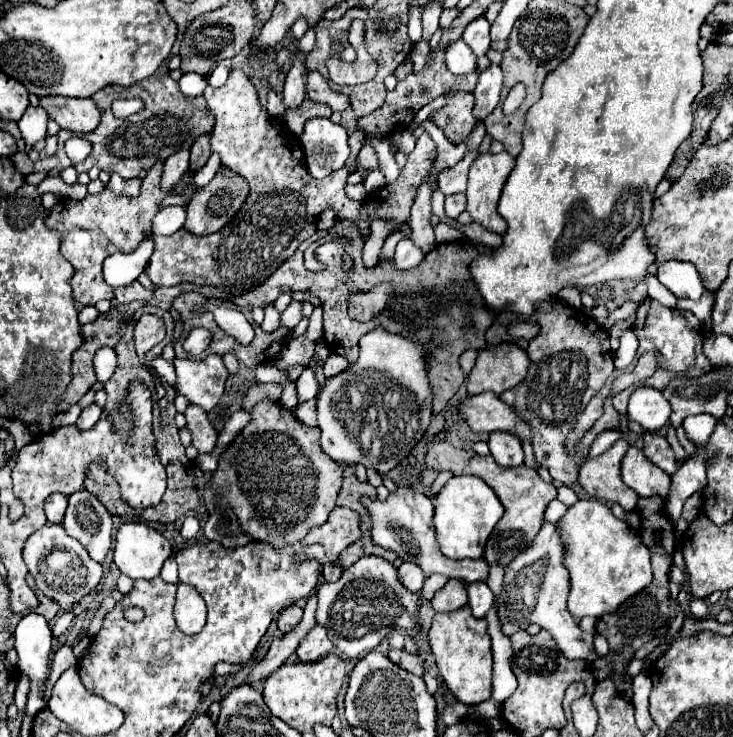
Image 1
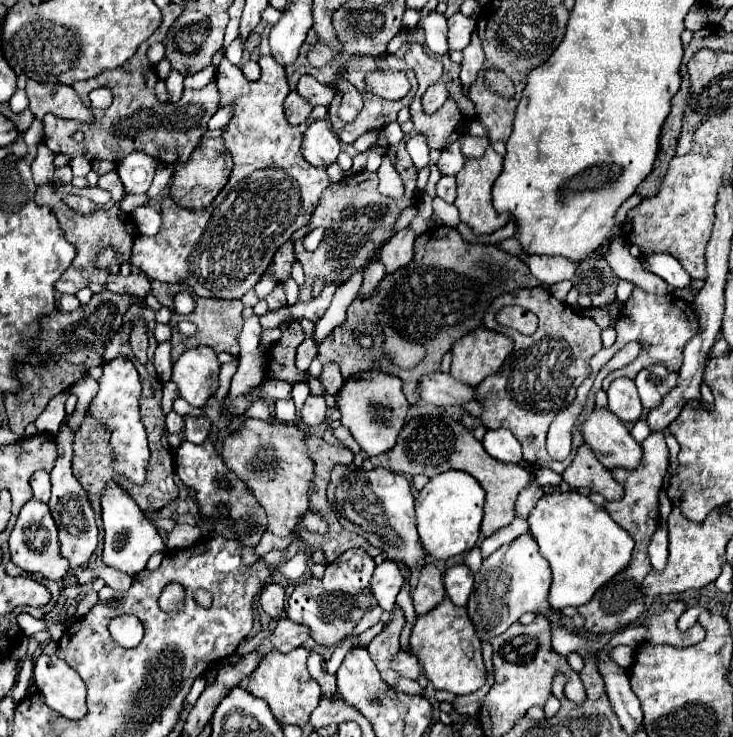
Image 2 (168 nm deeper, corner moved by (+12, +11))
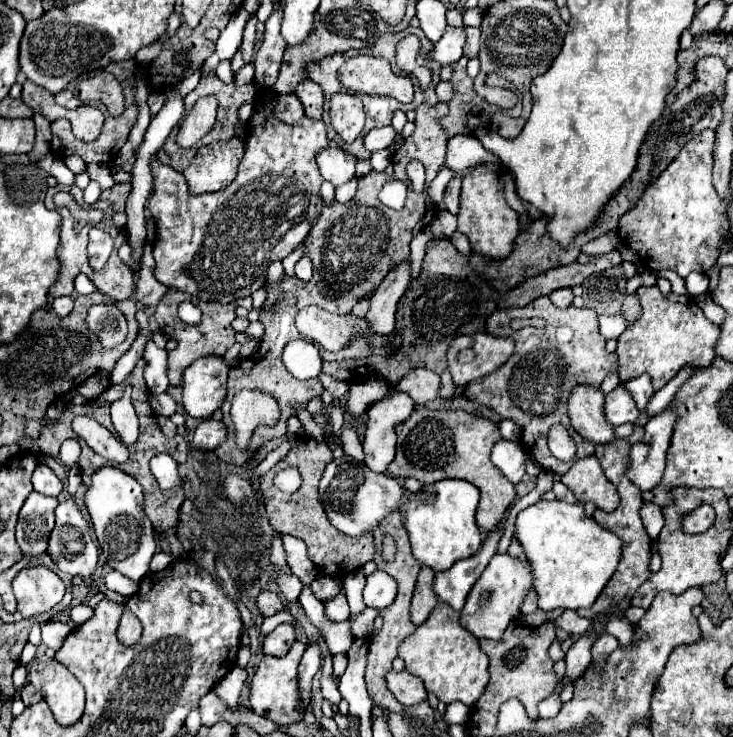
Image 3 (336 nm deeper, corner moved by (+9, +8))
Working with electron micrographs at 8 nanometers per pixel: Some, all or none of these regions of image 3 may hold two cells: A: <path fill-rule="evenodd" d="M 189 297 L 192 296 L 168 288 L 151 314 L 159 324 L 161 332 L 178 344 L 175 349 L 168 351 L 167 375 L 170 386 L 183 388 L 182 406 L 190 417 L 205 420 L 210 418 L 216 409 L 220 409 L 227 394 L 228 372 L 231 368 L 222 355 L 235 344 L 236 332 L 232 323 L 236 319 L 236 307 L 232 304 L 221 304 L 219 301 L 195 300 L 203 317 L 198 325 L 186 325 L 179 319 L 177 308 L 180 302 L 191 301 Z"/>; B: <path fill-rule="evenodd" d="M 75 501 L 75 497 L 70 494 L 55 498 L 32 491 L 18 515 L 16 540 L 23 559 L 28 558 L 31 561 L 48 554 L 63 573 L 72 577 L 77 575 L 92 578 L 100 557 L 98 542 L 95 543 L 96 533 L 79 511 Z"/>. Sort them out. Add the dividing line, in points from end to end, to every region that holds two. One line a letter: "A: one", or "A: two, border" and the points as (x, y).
A: two, border (221, 356), (210, 354), (193, 360), (184, 369), (180, 386)
B: two, border (58, 498), (58, 503), (54, 508), (54, 524), (49, 534), (47, 553)

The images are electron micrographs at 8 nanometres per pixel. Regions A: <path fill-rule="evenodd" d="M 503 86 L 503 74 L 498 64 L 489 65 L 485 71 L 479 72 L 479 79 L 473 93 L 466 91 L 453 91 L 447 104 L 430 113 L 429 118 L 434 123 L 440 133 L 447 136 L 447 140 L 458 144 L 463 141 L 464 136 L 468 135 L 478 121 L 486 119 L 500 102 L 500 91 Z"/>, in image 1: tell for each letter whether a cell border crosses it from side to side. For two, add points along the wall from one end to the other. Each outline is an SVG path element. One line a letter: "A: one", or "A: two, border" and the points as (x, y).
A: two, border (473, 93), (474, 101), (471, 115), (477, 121)

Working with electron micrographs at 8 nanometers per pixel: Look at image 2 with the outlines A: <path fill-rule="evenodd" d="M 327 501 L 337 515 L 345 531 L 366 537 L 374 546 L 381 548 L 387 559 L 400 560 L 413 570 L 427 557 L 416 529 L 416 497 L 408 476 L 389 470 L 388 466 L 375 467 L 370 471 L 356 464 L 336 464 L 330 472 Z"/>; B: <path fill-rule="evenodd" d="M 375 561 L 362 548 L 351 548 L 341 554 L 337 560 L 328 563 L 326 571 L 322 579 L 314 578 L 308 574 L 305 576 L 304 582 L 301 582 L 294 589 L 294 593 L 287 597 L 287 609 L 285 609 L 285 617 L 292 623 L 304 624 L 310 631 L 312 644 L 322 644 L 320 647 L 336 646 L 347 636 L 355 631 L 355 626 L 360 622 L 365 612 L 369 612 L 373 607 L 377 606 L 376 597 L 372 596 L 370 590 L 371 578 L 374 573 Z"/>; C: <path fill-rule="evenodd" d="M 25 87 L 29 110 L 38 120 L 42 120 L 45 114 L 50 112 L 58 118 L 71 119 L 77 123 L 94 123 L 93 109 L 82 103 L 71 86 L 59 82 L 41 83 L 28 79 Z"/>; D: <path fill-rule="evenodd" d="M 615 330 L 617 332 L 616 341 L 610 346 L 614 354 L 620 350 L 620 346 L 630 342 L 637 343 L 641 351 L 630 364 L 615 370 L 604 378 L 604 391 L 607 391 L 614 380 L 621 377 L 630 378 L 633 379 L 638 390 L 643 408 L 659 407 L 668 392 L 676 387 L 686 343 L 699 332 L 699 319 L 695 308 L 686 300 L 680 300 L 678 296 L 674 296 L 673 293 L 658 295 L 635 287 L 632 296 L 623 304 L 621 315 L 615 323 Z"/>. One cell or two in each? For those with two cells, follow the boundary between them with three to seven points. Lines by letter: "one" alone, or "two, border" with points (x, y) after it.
A: one
B: one
C: one
D: two, border (677, 372), (667, 369), (661, 363), (656, 363), (644, 367), (632, 378)

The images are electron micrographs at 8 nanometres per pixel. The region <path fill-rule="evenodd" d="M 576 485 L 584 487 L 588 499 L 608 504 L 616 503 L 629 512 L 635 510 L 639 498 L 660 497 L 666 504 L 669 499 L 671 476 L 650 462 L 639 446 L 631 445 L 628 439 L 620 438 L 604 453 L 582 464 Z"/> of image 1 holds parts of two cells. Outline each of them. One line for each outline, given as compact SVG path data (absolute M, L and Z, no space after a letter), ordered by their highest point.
M620 438L609 449L582 464L576 485L582 485L588 499L618 504L626 512L634 511L639 496L621 479L621 461L631 443Z
M632 444L628 448L626 455L624 455L624 459L621 461L621 479L630 489L633 489L638 494L639 498L660 497L663 503L666 504L668 502L671 476L650 462L639 446Z

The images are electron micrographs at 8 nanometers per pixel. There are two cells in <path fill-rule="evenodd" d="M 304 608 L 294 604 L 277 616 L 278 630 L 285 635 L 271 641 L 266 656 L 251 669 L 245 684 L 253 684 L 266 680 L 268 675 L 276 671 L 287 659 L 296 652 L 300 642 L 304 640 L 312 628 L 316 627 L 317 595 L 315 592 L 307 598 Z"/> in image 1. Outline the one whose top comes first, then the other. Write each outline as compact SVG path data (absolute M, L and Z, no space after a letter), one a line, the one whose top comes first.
M315 592L307 598L307 603L303 608L303 616L292 629L287 634L283 635L279 639L274 639L271 641L266 656L262 661L259 661L257 665L251 669L250 675L245 679L245 684L253 684L254 682L259 682L261 680L266 680L268 675L276 671L287 659L296 652L300 642L304 640L308 633L312 631L312 628L316 627L316 610L317 610L317 595Z
M296 604L284 609L284 611L281 611L279 616L277 616L278 630L282 631L284 634L287 634L289 631L292 631L298 623L300 623L302 616L303 609L302 607L298 607Z

